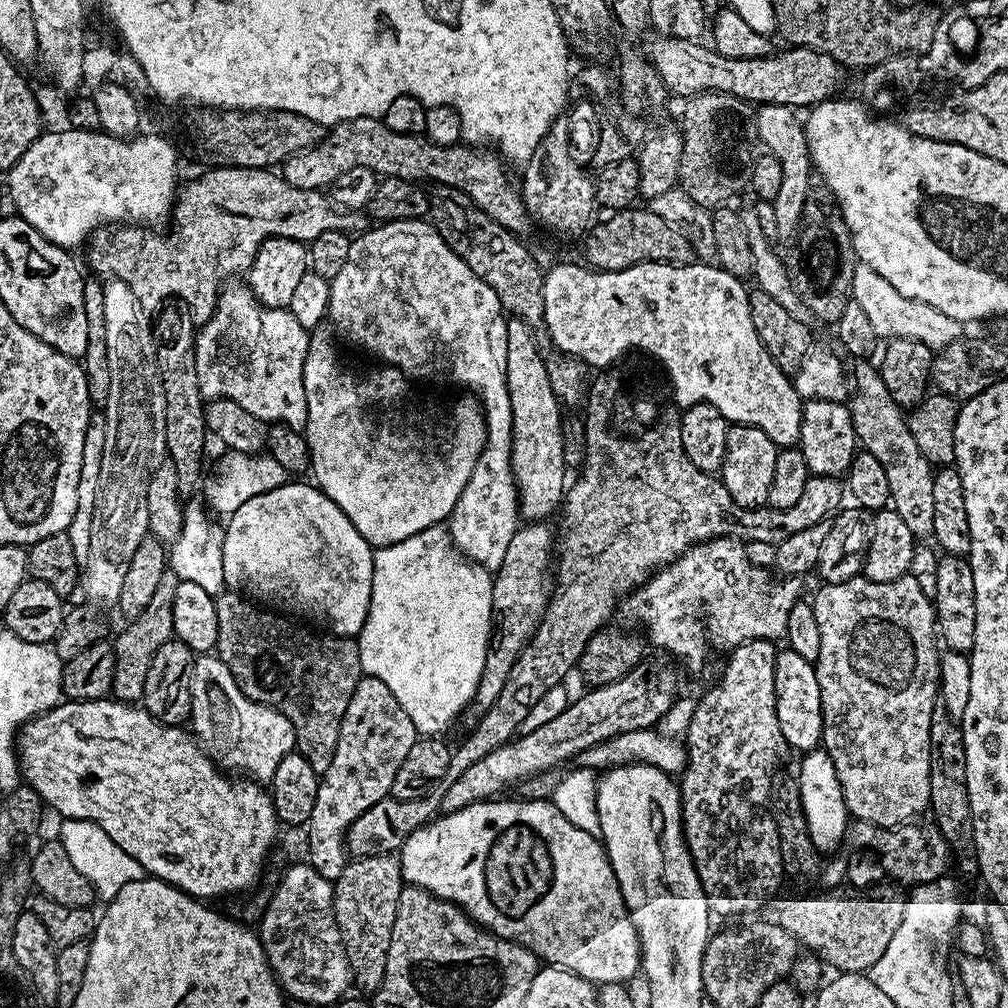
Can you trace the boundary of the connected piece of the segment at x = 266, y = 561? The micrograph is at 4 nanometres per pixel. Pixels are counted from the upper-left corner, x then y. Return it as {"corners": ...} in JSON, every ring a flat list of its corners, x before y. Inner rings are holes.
{"corners":[[289,482,283,484,278,490,270,490,266,494,258,494,246,502,242,502,242,506,238,506,238,510,234,510,234,514,227,517,224,529,225,545,222,553,225,585,231,591,241,593,248,598,255,598,261,605,267,606,272,610,279,610,289,617,291,617,290,615,301,616,304,620,313,620,314,623,321,624,324,627,321,629,327,630,333,636,356,638,359,637,370,610,370,594,372,593,372,583,374,582,374,558,372,557,374,549,371,544,366,542,366,538,362,538,362,534,358,534,358,530,354,530,354,522,350,522,350,518,346,518,346,514,342,514,342,510,325,492,320,491,315,483,307,483,295,484,295,482]]}

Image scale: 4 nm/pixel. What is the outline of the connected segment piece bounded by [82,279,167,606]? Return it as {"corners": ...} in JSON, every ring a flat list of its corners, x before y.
{"corners":[[109,279,104,284,104,305,106,306,106,358,110,358,110,398,107,404,103,405,102,415,106,426,106,446,102,446,102,462,98,470,98,490,94,498,94,518,90,522,90,554,82,568,82,592,92,600,100,604,115,605,121,593,122,582,125,581,126,570,130,569,130,562,133,561,134,552,138,550,145,536,149,535,148,515,146,514,146,492,147,484,155,474,156,468,166,459,166,435,165,419,163,417,163,390,162,382,159,380,158,366,156,365,156,347,158,345,156,336,153,335,153,321,144,313,145,305,130,290,130,286,121,280]]}

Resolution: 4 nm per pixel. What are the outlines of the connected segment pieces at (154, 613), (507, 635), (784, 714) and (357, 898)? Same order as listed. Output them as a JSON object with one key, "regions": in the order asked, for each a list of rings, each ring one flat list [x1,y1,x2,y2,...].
{"regions":[[[167,570,162,574,161,582,155,587,154,596,151,598,149,605,134,617,132,620,124,624,125,628,114,637,114,647,116,657,114,658,114,674,111,695,115,699,123,700,125,704,136,704,144,699,144,683,146,682,146,674,150,670,150,662,154,662,154,654,158,654,158,650,167,640,173,639,172,631,174,630,174,590,178,590,180,579,172,571]],[[528,522,517,527,514,538,510,538,510,546,502,557,502,566,494,569,492,577,492,634,488,641,486,666,482,670,482,678,472,703,468,705,467,715,478,718,494,706,498,694,502,694,502,686,510,678,510,670,514,670,514,662,518,662,518,654,530,642,536,633,536,627,544,616,548,598,554,591,550,573,554,568,554,532,544,522]],[[790,647,777,651,774,666,774,690,776,691,778,726,784,735,785,745,789,749,815,749,821,743,824,734,822,698,818,690,815,663,802,658,802,654,794,654,794,650]],[[395,855,362,856,347,861,340,877,334,881,334,918,346,950,348,969,352,972,351,983,356,984,364,994,375,994,384,987,386,974,386,954,390,950,390,934,394,930,394,918,398,914,398,898,406,886,400,872,400,861]]]}

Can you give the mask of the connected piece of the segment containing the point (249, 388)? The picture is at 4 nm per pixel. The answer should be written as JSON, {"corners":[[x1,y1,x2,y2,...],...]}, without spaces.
{"corners":[[225,283,212,317,195,333,198,390,205,401,232,399,254,418,269,425,302,430,306,426,306,386,302,382,302,370,309,339,309,329,303,328,287,308,263,308,252,297,247,283]]}

